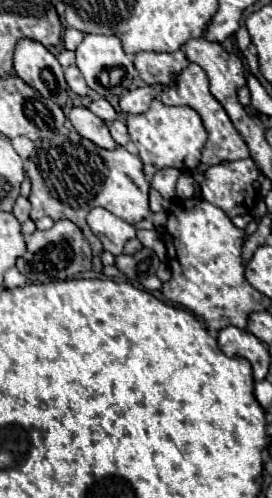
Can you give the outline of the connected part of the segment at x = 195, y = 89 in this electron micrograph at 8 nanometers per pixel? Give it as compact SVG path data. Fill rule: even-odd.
M189 64L185 70L181 70L181 74L177 76L177 82L163 90L161 94L161 102L167 104L167 106L177 106L177 104L187 104L191 106L203 120L203 126L209 134L207 138L207 144L205 148L201 150L201 162L207 164L207 166L213 166L213 164L219 164L223 160L241 160L241 158L249 158L249 148L245 144L245 140L241 138L241 134L233 128L227 112L223 110L223 106L213 98L213 94L209 92L209 80L207 80L207 74L201 66L197 64Z

